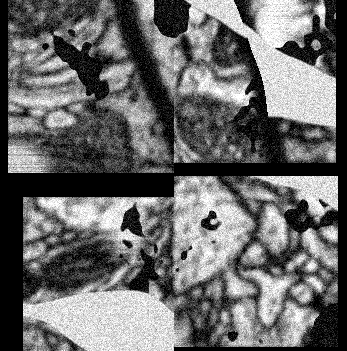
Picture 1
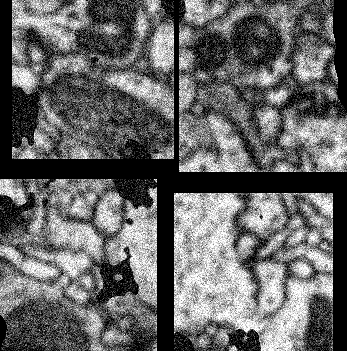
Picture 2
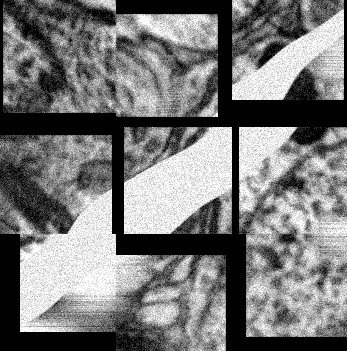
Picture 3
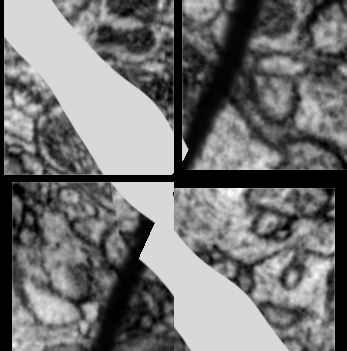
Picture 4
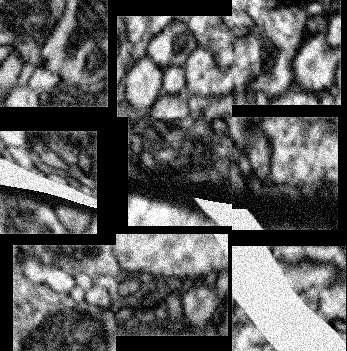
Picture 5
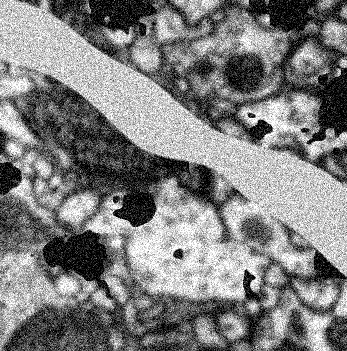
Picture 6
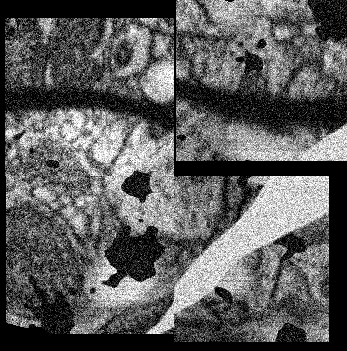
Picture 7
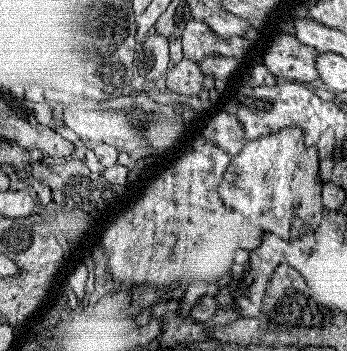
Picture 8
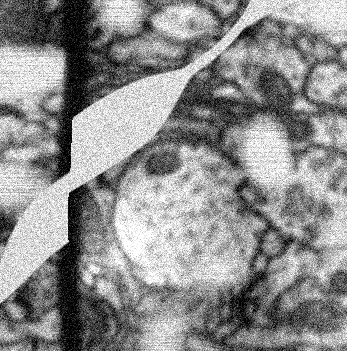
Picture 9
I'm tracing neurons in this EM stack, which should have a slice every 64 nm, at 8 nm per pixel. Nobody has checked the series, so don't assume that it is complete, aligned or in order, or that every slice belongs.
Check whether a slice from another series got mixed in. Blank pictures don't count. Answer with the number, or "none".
3

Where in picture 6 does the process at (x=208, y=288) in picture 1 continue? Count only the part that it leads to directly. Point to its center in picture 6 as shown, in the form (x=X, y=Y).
(x=232, y=327)

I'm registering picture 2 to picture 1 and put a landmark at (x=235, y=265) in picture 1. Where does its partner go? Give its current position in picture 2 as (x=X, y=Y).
(x=251, y=303)

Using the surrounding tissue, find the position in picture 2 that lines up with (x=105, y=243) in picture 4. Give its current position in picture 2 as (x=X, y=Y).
(x=94, y=209)

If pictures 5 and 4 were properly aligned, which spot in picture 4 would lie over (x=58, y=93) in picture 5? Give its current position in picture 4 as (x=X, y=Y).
(x=58, y=122)

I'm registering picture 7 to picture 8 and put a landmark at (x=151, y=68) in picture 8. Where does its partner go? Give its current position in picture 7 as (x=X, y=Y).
(x=126, y=64)

